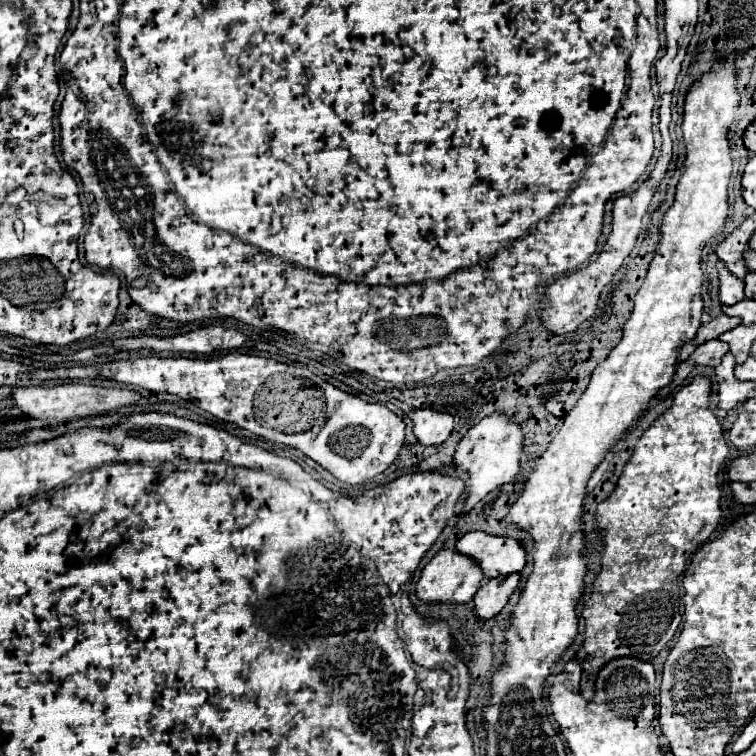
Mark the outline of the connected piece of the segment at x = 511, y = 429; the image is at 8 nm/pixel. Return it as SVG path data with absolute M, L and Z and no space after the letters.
M504 412L488 414L464 434L454 454L454 464L468 472L468 486L466 486L468 500L466 500L464 512L472 510L490 490L514 480L514 476L520 470L520 456L524 450L524 440L526 440L526 434L520 422L516 422L514 416L508 416Z

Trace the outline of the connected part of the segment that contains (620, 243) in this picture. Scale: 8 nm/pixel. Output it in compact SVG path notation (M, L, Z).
M632 194L622 196L614 202L614 210L612 210L612 234L606 240L604 250L598 254L598 258L588 264L586 268L568 274L568 276L560 276L556 278L548 288L548 304L542 310L542 320L546 324L546 328L554 334L566 334L566 332L574 332L584 320L588 320L598 306L598 298L600 292L604 290L604 286L612 280L612 276L618 272L618 268L622 266L624 258L634 250L634 244L638 240L640 234L640 226L642 226L642 216L646 210L638 210L636 206L636 198L632 198Z

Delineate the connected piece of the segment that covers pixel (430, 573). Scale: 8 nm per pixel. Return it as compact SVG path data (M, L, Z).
M440 550L422 570L422 576L416 584L416 594L424 602L470 602L478 588L482 586L482 568L470 560L470 556L462 556L456 550Z

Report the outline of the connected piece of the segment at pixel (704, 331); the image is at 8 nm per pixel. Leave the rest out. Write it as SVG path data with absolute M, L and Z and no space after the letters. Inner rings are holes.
M726 314L716 316L716 318L710 320L708 324L702 324L702 326L700 326L700 330L696 332L692 344L702 344L702 342L708 342L710 338L718 338L720 334L724 334L726 330L730 330L730 328L734 328L734 326L738 326L738 324L740 324L738 318L730 318L730 316L726 316Z

